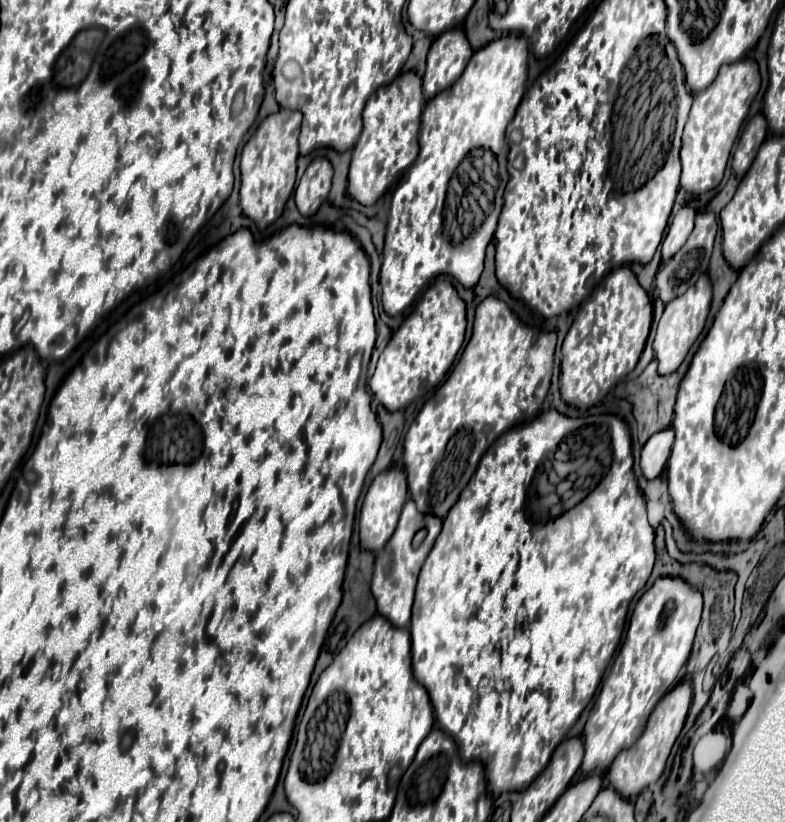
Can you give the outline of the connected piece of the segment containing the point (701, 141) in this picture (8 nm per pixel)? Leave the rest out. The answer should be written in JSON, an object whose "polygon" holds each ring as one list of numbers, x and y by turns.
{"polygon":[[743,58,741,62,731,62,721,66,713,86,701,90,701,94,693,94,693,106,681,136,681,186,693,194,701,194,713,190,725,172,731,148,739,134,739,128,749,112,749,106,759,90,759,72,757,64,751,58]]}

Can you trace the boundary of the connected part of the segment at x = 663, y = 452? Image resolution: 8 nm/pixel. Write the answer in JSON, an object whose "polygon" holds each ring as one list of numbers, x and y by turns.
{"polygon":[[663,428,655,434,649,436,649,440,645,442,643,450,641,450,641,470,645,474,645,478,657,478,667,464,667,458,671,454,671,446,673,446,673,430,671,428]]}

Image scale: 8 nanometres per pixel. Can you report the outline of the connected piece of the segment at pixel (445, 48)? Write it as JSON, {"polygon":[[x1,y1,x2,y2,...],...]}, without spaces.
{"polygon":[[461,28,447,30,441,38,435,38,427,54,427,70,423,76,425,100,433,98,441,90,449,88,465,70,473,48,469,46]]}

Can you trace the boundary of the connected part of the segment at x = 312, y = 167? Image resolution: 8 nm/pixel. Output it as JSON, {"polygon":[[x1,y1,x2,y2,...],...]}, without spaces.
{"polygon":[[323,156,313,158,305,174,301,176,299,186,295,188,295,202,303,216,313,216,317,208,327,200,331,190,331,176,331,162]]}

